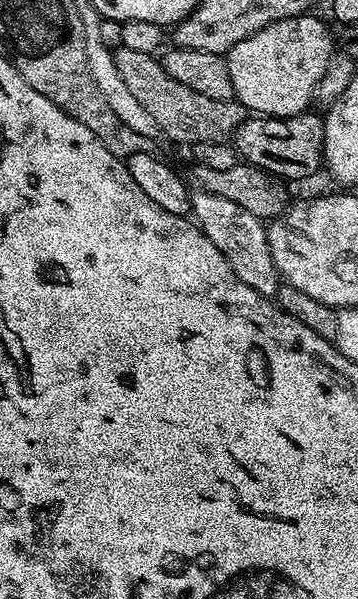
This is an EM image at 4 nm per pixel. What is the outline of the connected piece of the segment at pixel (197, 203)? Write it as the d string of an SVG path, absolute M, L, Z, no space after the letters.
M197 190L192 197L191 218L202 234L210 237L226 257L230 269L238 279L250 285L258 294L265 297L275 296L275 291L282 287L282 277L276 272L276 266L270 253L268 233L265 224L254 213L242 209L242 205L234 205L234 201L226 201L226 197L218 197L214 193Z

